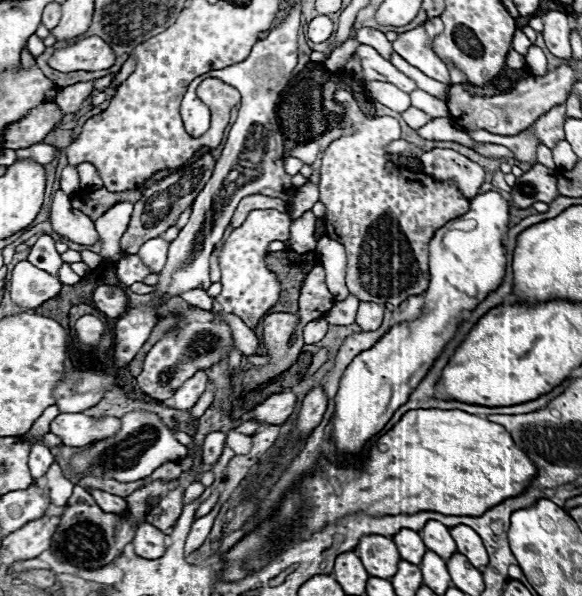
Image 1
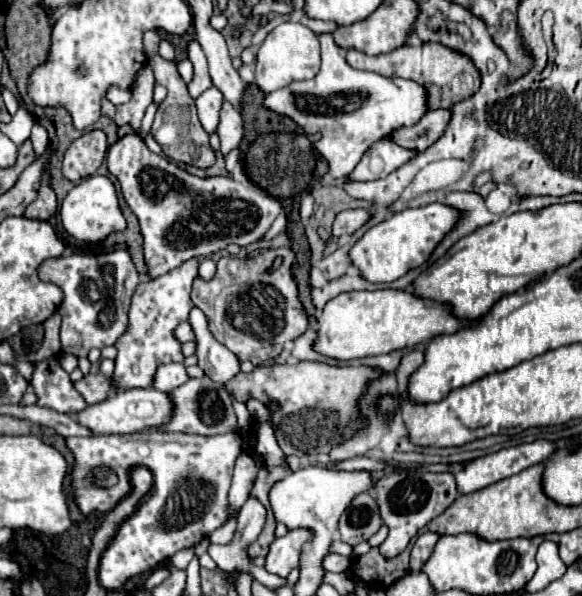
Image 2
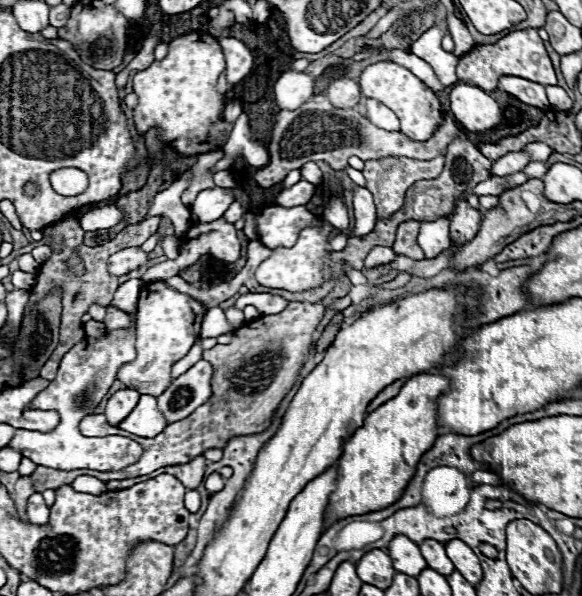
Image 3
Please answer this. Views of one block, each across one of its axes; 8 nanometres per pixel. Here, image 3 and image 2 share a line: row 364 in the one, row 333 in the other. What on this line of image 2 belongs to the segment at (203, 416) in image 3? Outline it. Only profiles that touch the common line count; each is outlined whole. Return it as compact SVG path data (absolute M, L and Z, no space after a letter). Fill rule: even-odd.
M276 248L276 250L264 250L258 256L226 256L220 258L216 264L216 274L210 280L202 280L200 276L194 280L192 286L192 302L194 306L198 306L210 322L210 332L230 350L236 354L238 360L250 360L254 366L266 364L272 358L276 358L284 344L288 340L296 340L300 334L306 332L308 328L308 316L298 300L298 290L296 290L296 282L290 274L290 266L294 262L294 254L290 248ZM282 258L280 268L276 268L272 274L268 274L270 270L270 260Z

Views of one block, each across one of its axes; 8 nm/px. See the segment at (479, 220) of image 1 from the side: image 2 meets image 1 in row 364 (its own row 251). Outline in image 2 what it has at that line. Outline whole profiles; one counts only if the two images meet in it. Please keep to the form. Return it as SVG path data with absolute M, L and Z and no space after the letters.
M428 204L424 208L406 208L398 214L392 214L384 222L372 226L348 252L350 262L360 270L362 278L374 284L394 282L404 276L408 270L422 266L432 250L438 246L442 236L454 228L454 220L458 220L458 212L454 208L446 208L444 204Z

